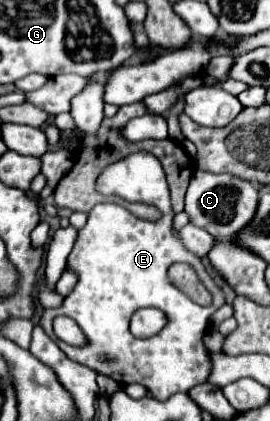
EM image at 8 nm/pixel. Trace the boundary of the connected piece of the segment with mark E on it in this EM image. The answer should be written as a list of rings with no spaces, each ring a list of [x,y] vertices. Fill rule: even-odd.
[[[162,172],[162,192],[158,192],[158,200],[154,200],[154,204],[150,202],[150,206],[158,208],[160,214],[162,214],[154,222],[138,218],[138,216],[130,214],[126,208],[122,208],[118,204],[96,204],[92,208],[92,212],[88,214],[88,222],[78,232],[78,240],[74,244],[74,250],[68,256],[68,266],[72,270],[76,270],[78,276],[80,276],[78,284],[70,292],[70,296],[66,296],[66,300],[64,300],[64,304],[60,308],[52,308],[52,310],[44,312],[44,316],[40,320],[40,326],[44,328],[44,332],[54,342],[58,342],[60,350],[70,360],[80,362],[80,364],[84,364],[88,368],[94,368],[98,374],[110,376],[110,378],[114,378],[122,386],[138,382],[138,384],[146,386],[152,392],[154,398],[166,400],[166,398],[170,398],[176,392],[188,392],[190,388],[206,382],[206,378],[210,374],[210,360],[208,360],[208,352],[206,352],[206,348],[202,344],[202,336],[208,330],[210,316],[224,304],[224,294],[212,282],[212,278],[206,272],[206,268],[202,266],[200,258],[194,256],[192,252],[188,252],[180,244],[180,240],[176,238],[176,232],[172,230],[172,216],[174,216],[174,212],[170,208],[170,192],[168,192],[168,184],[164,180],[164,172]],[[174,262],[186,262],[186,264],[190,264],[196,270],[200,282],[212,294],[212,304],[210,306],[200,306],[200,304],[192,302],[186,294],[182,294],[176,286],[172,286],[172,282],[168,280],[168,268]],[[146,306],[160,308],[160,310],[164,310],[168,314],[168,324],[159,333],[159,341],[156,341],[156,336],[140,340],[140,338],[134,338],[132,332],[130,332],[130,318],[132,318],[132,314],[138,308],[146,308]],[[58,314],[64,314],[64,316],[70,316],[72,320],[76,320],[76,324],[88,336],[90,344],[84,346],[84,348],[76,348],[76,346],[70,346],[66,342],[58,340],[54,330],[52,330],[52,322],[54,322],[54,318]]]

